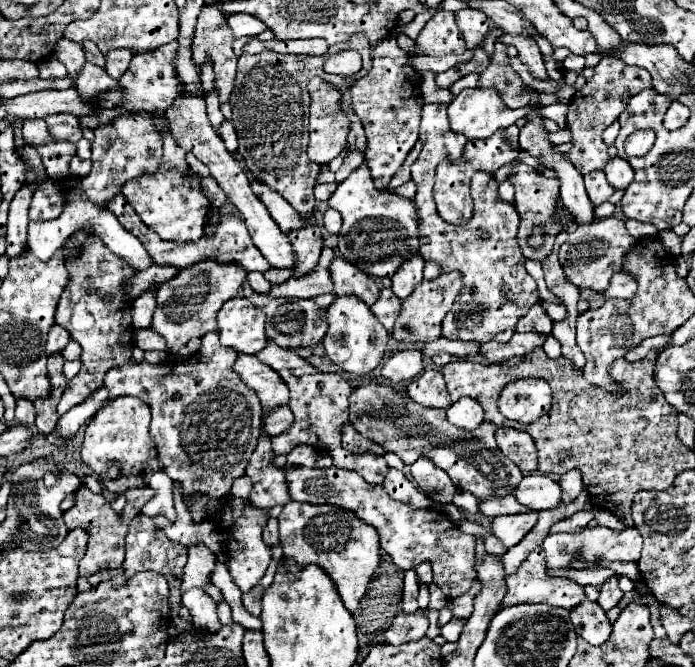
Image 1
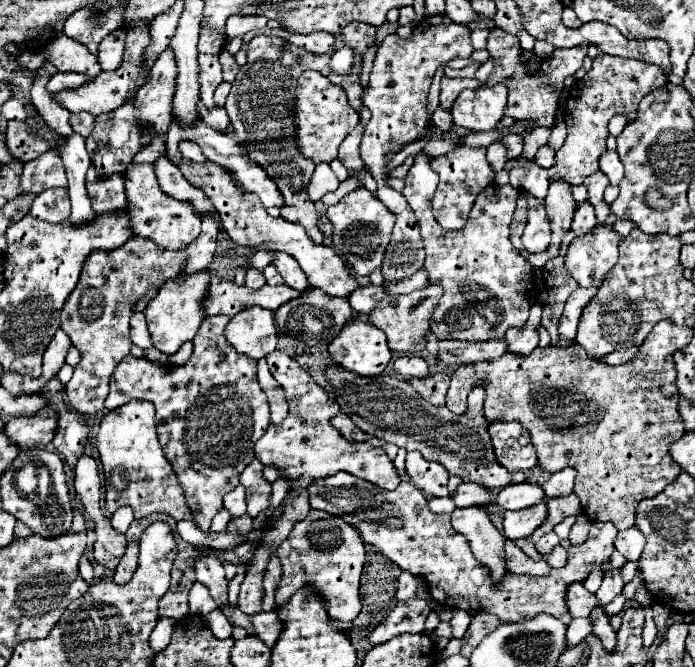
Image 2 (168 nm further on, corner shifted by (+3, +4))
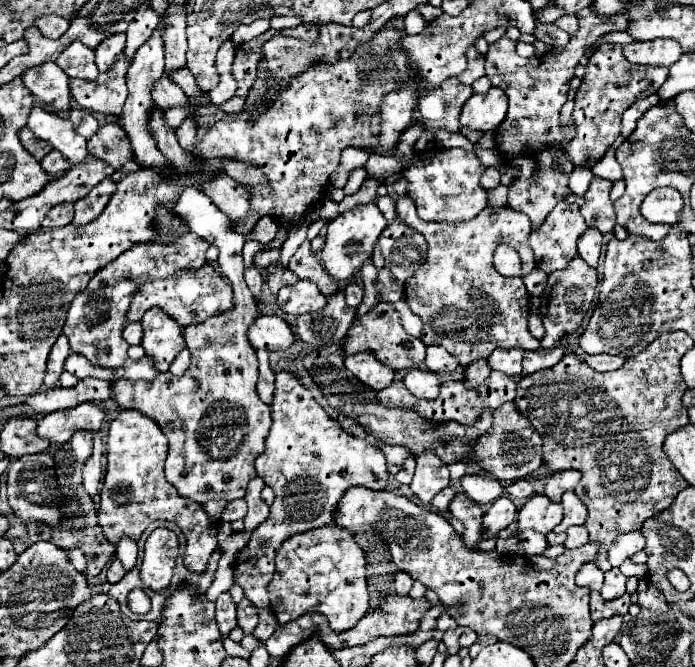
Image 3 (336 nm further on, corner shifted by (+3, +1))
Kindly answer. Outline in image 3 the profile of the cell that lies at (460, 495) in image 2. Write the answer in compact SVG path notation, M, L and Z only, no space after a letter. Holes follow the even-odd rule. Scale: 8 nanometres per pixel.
M447 487L447 489L443 489L439 495L433 497L431 505L433 505L437 511L447 511L447 507L449 507L449 503L451 503L451 497L453 497L453 487Z

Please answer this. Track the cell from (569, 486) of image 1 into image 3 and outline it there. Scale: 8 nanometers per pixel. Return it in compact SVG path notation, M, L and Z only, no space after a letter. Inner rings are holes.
M567 469L567 471L559 471L559 473L553 473L545 485L545 495L551 497L553 501L559 501L561 495L569 489L575 489L577 483L581 479L581 473L575 471L575 469Z

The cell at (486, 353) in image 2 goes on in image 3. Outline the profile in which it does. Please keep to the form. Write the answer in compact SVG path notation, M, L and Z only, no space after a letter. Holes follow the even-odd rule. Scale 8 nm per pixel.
M429 347L425 357L425 367L433 373L451 373L455 371L455 357L451 357L443 347Z

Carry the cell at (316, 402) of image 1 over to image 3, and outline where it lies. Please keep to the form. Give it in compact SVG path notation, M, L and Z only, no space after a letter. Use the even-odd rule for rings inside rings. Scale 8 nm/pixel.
M277 373L275 375L275 393L271 401L271 419L273 427L267 437L267 449L265 453L255 461L257 475L265 481L275 491L275 501L271 505L271 513L263 525L259 525L253 533L245 549L239 553L235 565L233 565L233 575L235 575L235 585L243 587L245 597L257 607L257 609L269 609L269 597L267 597L267 583L271 581L275 573L275 553L279 545L295 535L295 533L305 533L311 529L319 529L325 525L335 525L335 513L337 505L343 497L343 493L351 487L367 487L367 489L383 489L387 485L389 473L385 465L383 453L369 445L363 439L355 439L349 433L345 433L325 411L323 407L311 397L311 393L291 375L291 373Z

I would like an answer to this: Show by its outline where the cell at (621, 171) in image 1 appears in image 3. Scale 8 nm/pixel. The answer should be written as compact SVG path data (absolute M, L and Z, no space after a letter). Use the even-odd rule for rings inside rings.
M611 147L611 149L603 155L603 159L597 161L597 163L591 167L591 171L593 171L595 177L601 177L601 179L609 179L609 181L621 179L623 173L621 173L621 167L619 167L619 163L617 163L617 159L615 159L615 149Z

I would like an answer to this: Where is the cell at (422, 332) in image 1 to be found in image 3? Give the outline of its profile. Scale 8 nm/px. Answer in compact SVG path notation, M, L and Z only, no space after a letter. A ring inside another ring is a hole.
M383 301L377 303L367 315L361 315L353 321L347 337L341 341L341 349L343 349L343 355L371 351L377 357L377 361L381 361L383 365L389 365L393 371L419 369L423 367L423 361L425 361L425 345L421 343L421 339L407 335L399 321L399 313L393 309L391 303L383 303Z

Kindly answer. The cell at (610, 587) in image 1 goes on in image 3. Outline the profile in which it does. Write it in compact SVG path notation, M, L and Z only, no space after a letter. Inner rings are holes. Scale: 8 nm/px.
M611 569L605 573L605 583L601 587L601 597L611 601L611 599L617 599L625 593L625 581L627 577L619 571L619 569Z

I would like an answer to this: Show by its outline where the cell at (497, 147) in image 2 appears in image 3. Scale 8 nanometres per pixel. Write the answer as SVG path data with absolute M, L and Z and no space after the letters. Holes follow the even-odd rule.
M489 167L485 169L485 173L481 175L481 187L483 189L495 189L499 185L499 171L495 167Z

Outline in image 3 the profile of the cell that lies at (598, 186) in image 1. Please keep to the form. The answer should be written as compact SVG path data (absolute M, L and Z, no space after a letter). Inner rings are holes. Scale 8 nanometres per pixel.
M593 177L591 187L585 195L585 203L581 205L581 215L589 227L595 227L601 233L611 233L615 227L615 209L609 199L613 183L607 179Z

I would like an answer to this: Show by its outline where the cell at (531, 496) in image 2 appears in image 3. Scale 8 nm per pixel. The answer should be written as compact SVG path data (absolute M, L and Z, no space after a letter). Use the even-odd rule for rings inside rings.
M499 497L483 515L483 539L493 539L517 517L517 507L509 497Z

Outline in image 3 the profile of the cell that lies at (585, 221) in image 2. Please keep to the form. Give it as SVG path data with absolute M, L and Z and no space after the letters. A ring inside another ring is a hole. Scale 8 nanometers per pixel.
M587 229L587 233L579 239L579 257L583 257L583 261L593 269L599 267L601 245L603 245L603 235L597 229Z

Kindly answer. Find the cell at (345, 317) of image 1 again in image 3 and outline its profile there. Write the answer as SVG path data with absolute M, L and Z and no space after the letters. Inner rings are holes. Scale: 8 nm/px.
M357 353L355 357L345 357L345 367L369 389L381 391L391 385L395 371L387 369L387 365L379 365L371 353Z

